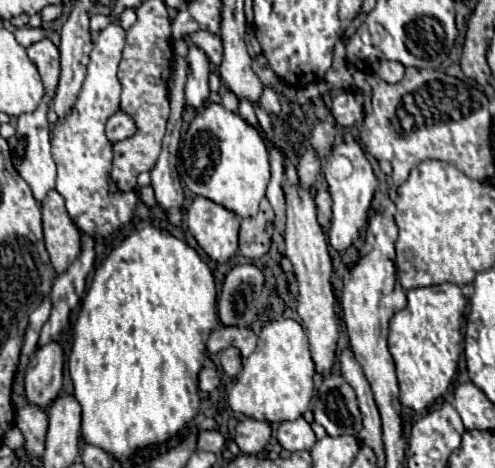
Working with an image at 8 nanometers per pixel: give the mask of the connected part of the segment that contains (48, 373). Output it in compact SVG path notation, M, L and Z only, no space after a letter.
M59 342L39 346L25 372L25 392L31 404L47 408L63 384L63 348Z

